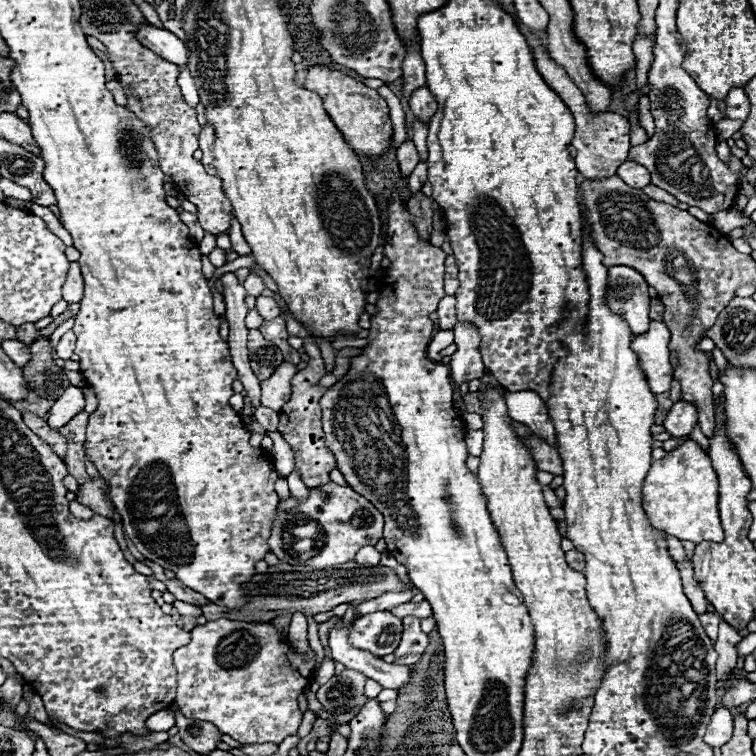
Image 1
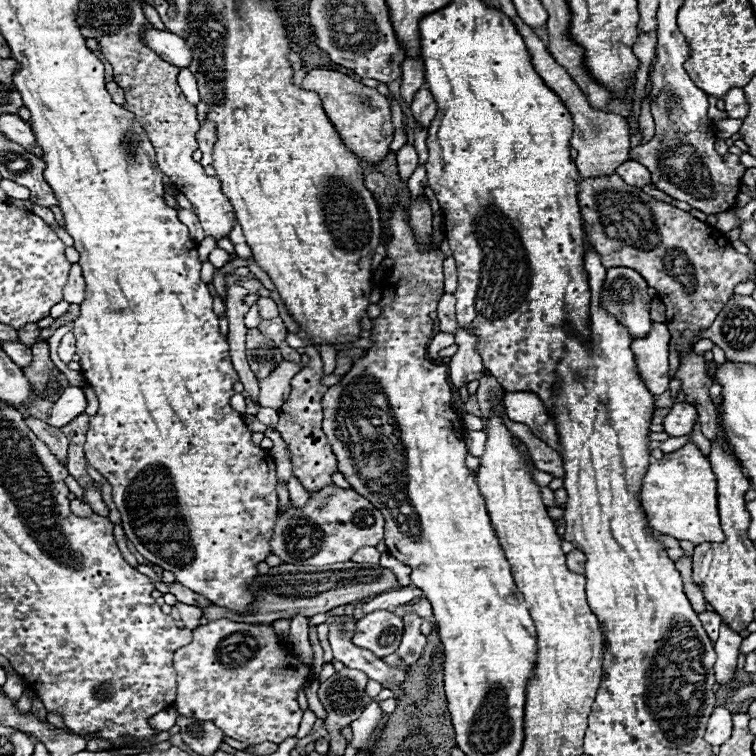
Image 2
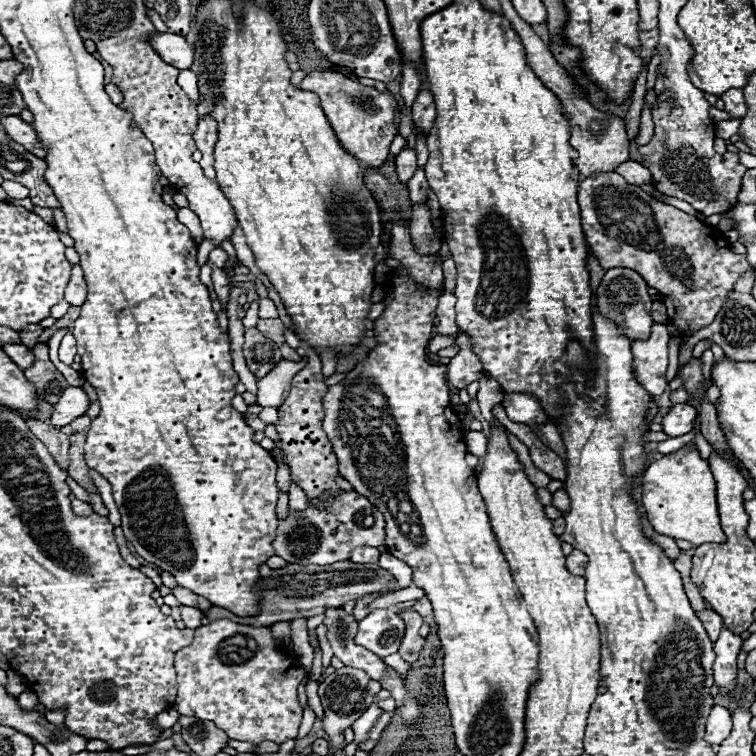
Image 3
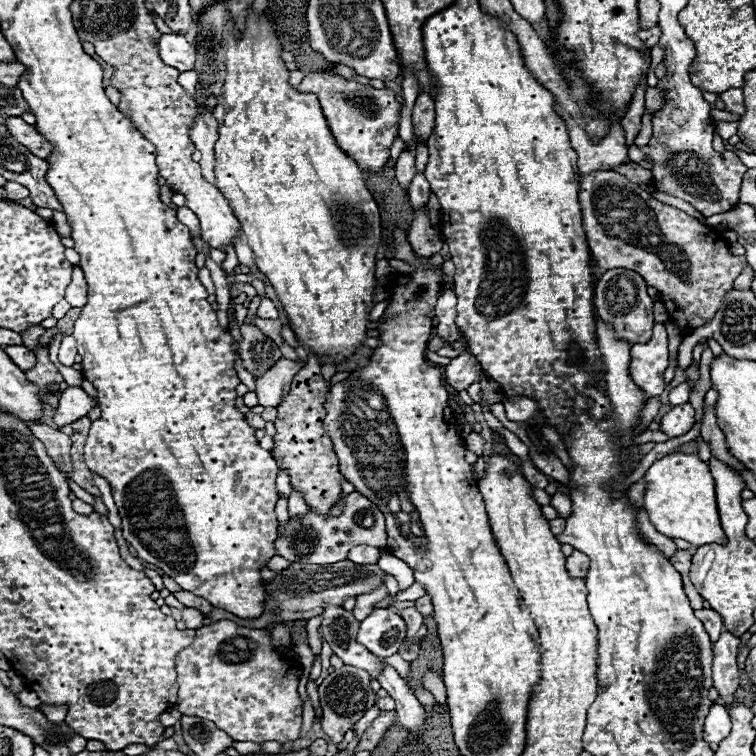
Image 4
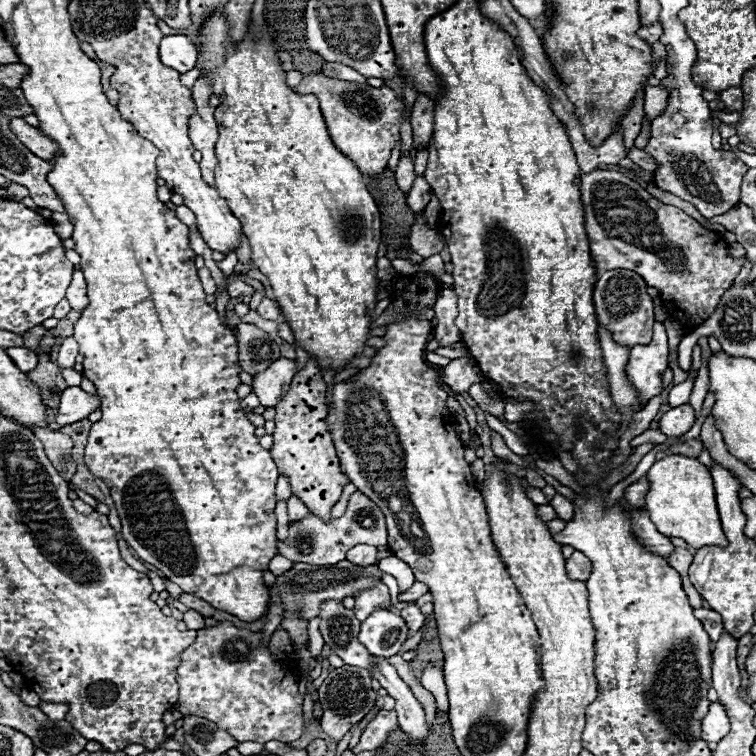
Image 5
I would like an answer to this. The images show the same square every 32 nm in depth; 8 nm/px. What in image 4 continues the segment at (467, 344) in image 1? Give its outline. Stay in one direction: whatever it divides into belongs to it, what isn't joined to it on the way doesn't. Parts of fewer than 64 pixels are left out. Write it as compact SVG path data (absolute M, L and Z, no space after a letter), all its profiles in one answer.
M466 350L458 358L450 360L450 364L444 370L444 380L454 388L454 390L466 390L470 384L480 382L484 378L484 372L478 364L478 360Z

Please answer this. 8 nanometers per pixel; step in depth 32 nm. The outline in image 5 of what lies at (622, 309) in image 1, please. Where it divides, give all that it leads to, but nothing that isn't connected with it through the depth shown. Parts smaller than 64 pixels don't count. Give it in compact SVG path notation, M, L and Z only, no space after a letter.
M608 270L598 276L596 288L594 288L596 300L596 316L598 322L612 332L612 338L618 344L624 344L628 348L638 344L650 344L652 340L652 324L654 324L654 304L652 298L646 292L646 282L634 274L632 270Z

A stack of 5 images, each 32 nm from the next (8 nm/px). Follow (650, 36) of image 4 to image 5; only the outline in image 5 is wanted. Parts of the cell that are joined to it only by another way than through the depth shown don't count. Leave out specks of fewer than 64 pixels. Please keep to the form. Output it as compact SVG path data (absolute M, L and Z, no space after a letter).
M654 22L652 26L640 26L638 36L644 38L646 42L650 42L650 44L658 42L658 38L662 36L662 26L660 26L660 22Z

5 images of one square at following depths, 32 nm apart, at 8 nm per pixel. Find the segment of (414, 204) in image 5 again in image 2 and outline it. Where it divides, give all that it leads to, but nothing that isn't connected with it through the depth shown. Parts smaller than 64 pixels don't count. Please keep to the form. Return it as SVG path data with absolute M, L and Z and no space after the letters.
M418 166L416 172L410 176L408 188L410 188L412 200L418 200L418 198L424 196L424 188L426 188L426 170L424 170L424 166Z

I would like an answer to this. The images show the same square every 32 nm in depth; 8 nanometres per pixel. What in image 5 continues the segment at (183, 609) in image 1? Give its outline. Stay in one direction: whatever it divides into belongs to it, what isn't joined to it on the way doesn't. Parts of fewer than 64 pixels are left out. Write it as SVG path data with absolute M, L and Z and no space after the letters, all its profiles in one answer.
M188 610L188 612L184 614L184 622L186 622L186 626L188 626L190 630L206 628L206 624L204 624L204 616L200 616L200 614L194 612L194 610Z

